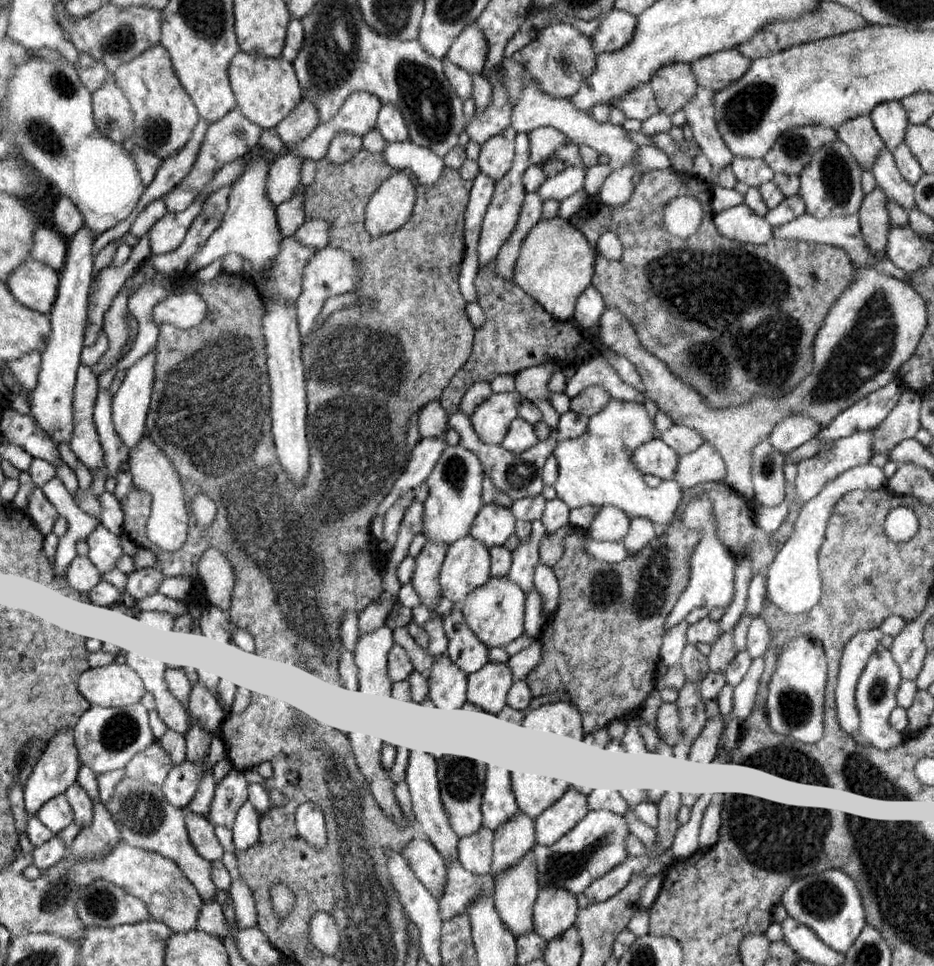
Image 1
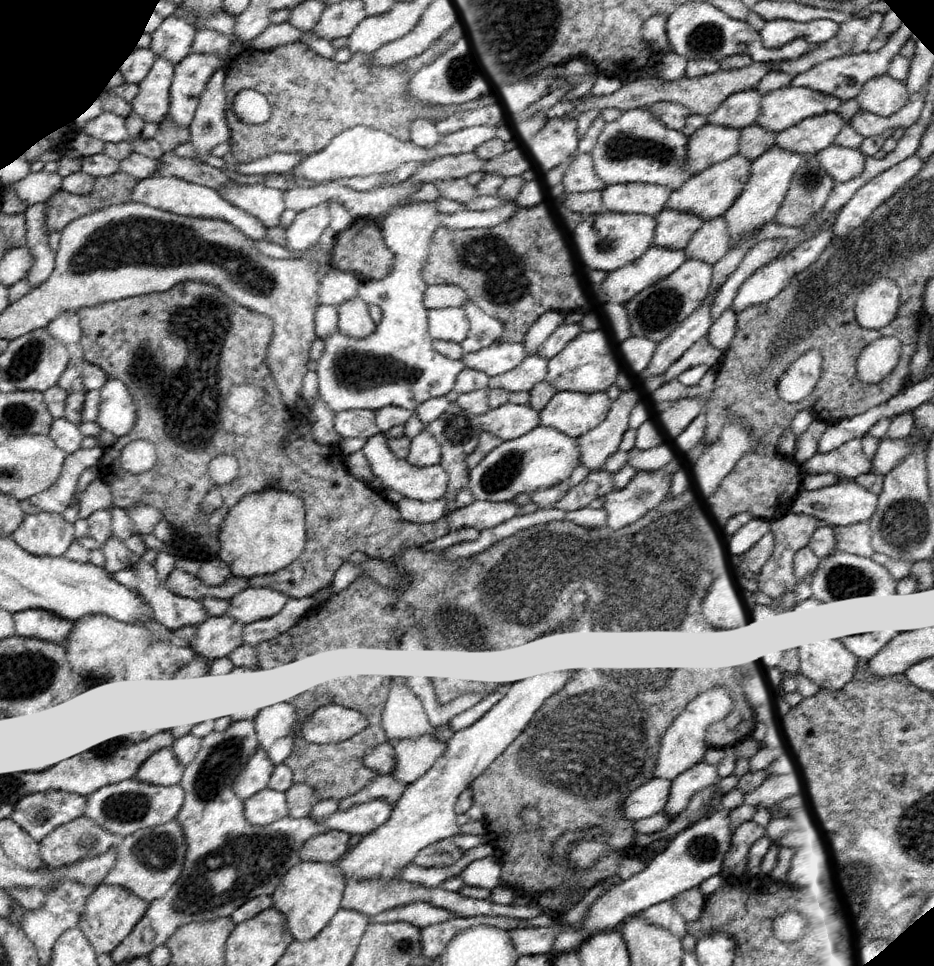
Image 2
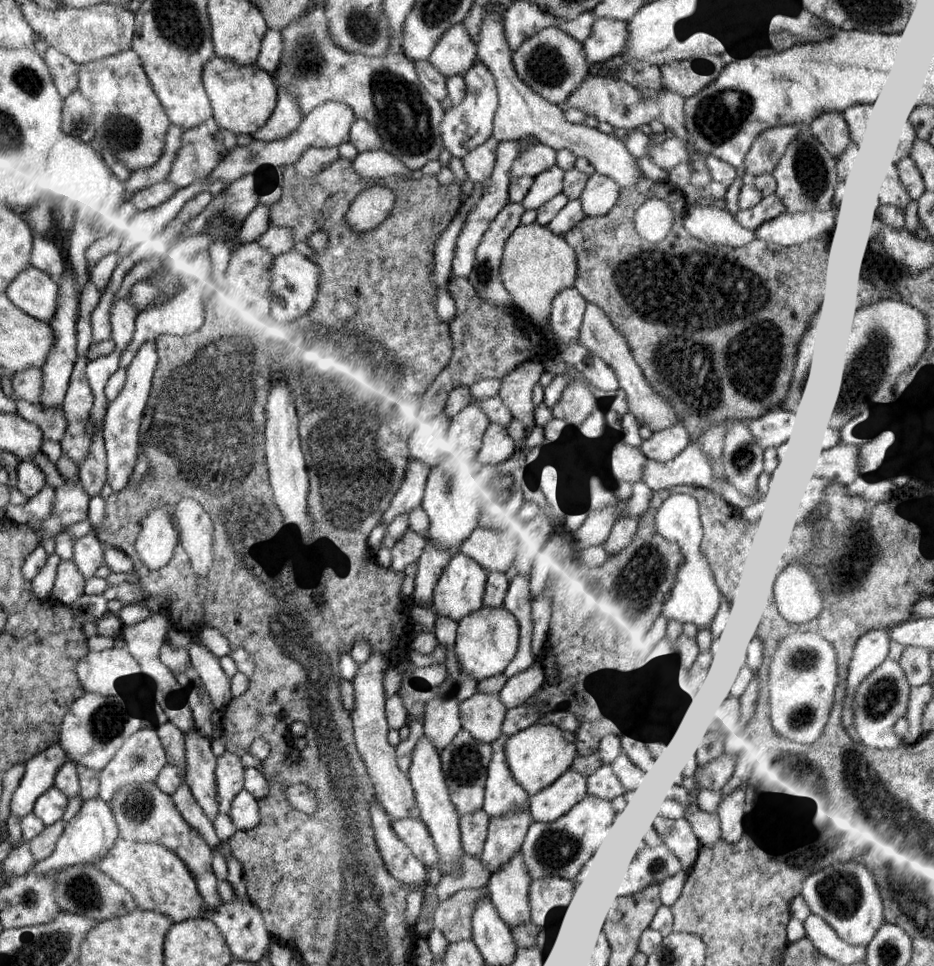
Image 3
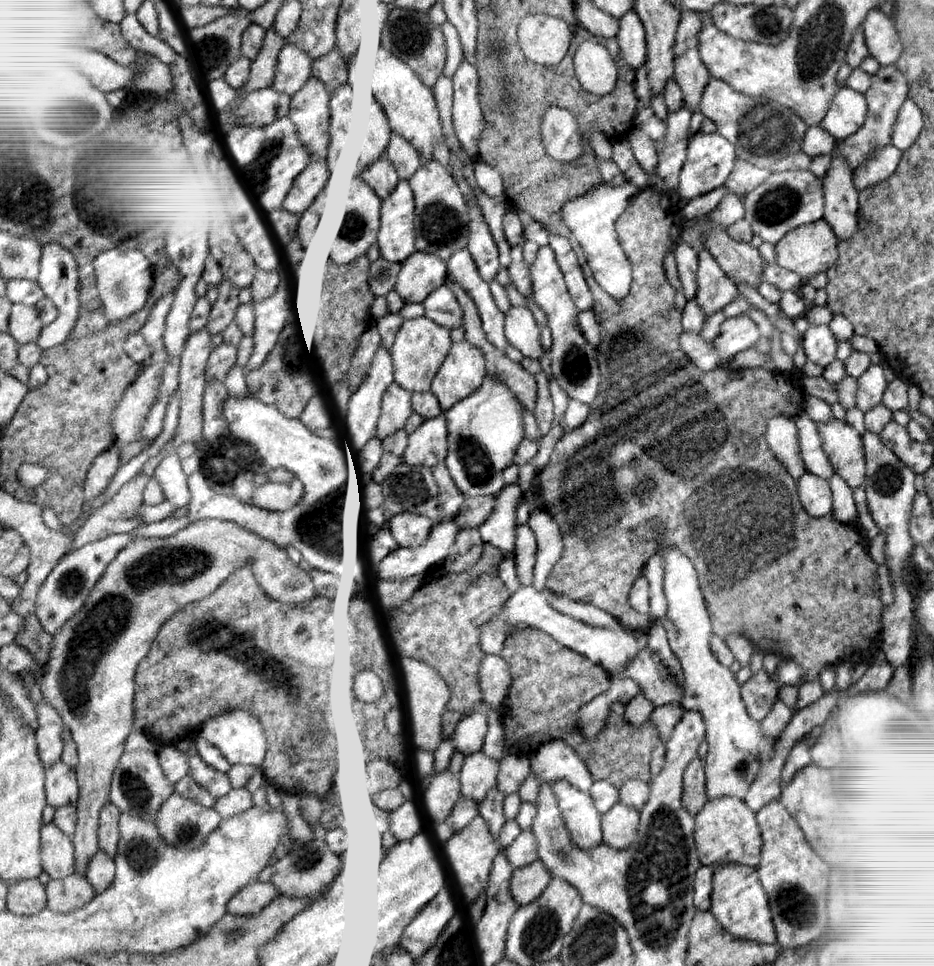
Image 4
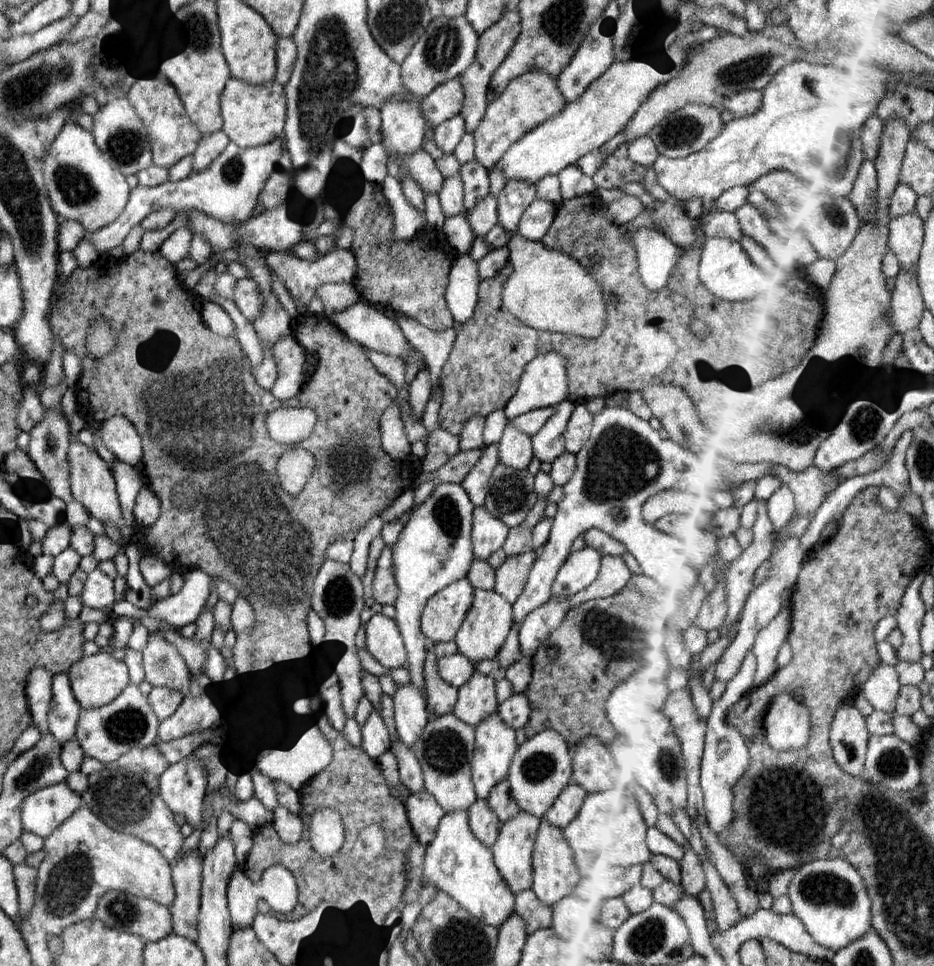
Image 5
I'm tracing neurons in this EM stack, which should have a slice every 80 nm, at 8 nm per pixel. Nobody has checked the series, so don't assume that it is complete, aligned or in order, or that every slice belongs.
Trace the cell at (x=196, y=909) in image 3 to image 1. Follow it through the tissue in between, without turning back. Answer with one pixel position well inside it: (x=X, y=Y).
(x=49, y=905)

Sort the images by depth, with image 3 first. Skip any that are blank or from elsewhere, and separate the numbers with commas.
3, 1, 2, 4, 5

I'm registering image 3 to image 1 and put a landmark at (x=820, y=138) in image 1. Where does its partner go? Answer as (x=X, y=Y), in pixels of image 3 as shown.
(x=795, y=144)

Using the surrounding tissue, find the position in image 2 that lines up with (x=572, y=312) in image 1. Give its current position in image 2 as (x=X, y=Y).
(x=288, y=489)

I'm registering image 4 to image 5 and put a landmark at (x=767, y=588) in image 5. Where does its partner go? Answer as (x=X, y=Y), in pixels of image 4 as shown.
(x=160, y=405)

